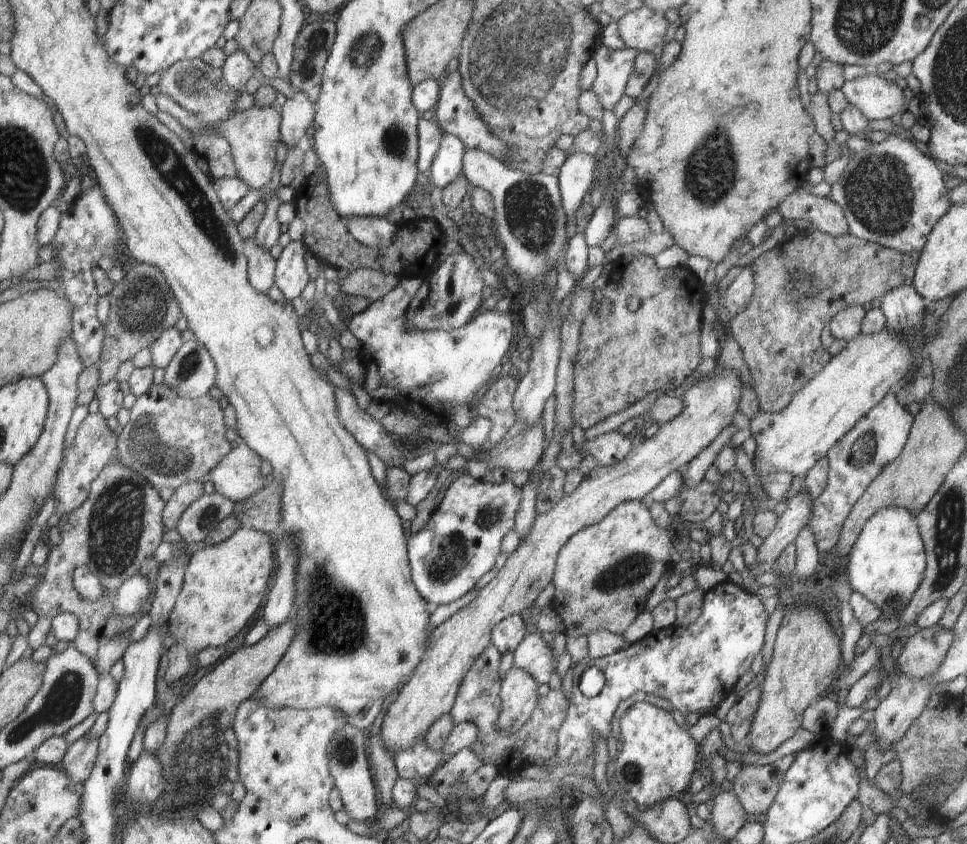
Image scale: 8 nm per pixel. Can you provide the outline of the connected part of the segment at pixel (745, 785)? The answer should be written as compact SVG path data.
M797 754L787 755L763 766L745 765L742 761L738 763L740 770L731 776L731 791L738 797L748 816L766 814Z

